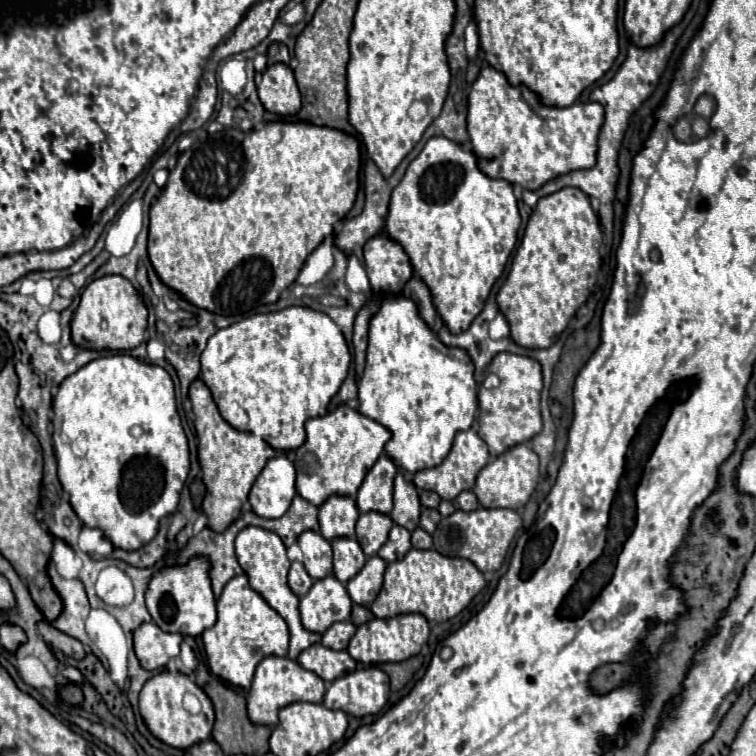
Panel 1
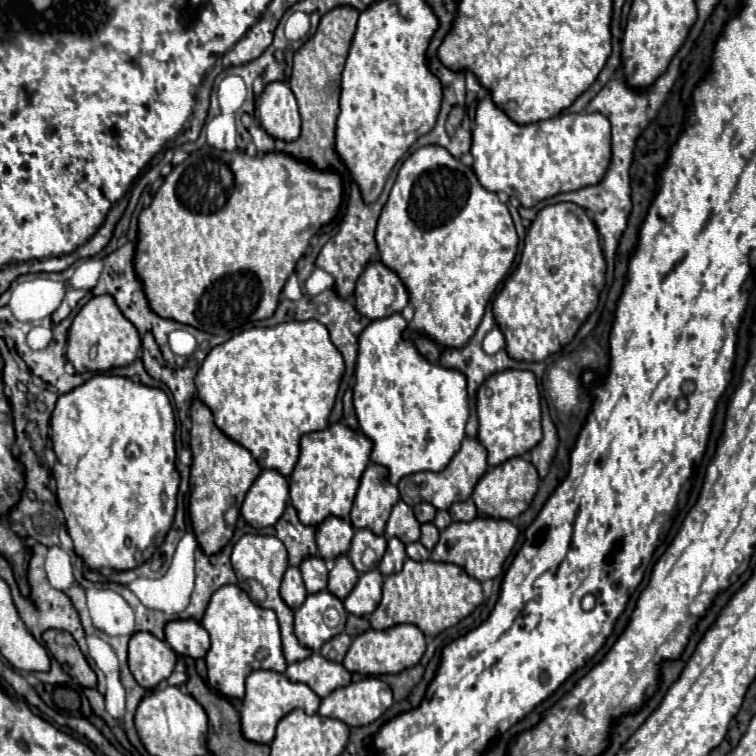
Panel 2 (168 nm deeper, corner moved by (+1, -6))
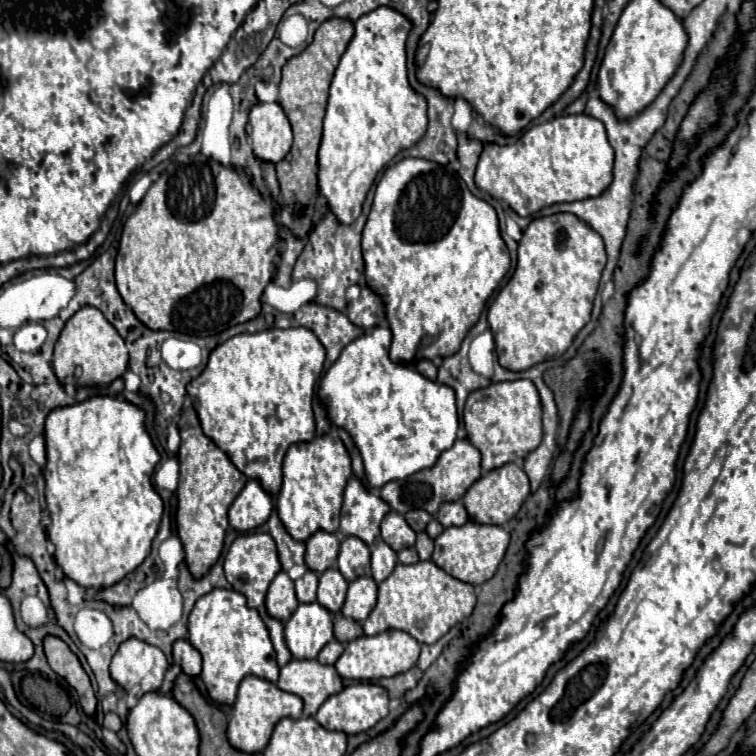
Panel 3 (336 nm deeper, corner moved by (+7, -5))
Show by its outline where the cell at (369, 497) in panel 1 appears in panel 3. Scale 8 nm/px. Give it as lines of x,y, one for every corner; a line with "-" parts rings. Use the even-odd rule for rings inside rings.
352,476
344,490
340,532
344,536
356,536
370,546
380,534
380,522
388,512
390,506
376,492
368,492
360,480

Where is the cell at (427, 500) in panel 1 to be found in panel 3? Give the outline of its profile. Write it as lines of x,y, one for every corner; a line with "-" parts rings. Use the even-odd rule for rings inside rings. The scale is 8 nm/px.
412,510
412,512
406,514
406,522
408,522
408,526
410,526
414,532
424,532
426,524
430,522
430,518
432,518
432,516
430,516
426,510

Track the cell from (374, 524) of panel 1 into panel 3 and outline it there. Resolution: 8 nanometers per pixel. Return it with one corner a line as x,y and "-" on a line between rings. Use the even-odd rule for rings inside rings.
348,536
338,554
338,570
346,582
354,582
360,576
370,576
370,548
354,536

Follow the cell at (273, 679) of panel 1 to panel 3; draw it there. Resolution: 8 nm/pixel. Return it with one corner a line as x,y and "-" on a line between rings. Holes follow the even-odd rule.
246,676
240,684
238,698
228,722
228,742
246,754
258,754
266,748
270,734
274,730
274,724
278,724
282,718
294,718
298,720
302,716
302,700
296,694
288,694
280,690
276,684
256,678
256,676

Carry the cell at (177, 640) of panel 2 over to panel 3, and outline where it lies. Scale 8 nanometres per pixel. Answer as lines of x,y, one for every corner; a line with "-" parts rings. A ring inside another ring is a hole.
176,640
174,642
174,662
188,676
198,676
202,670
200,652
196,648
192,648
188,640

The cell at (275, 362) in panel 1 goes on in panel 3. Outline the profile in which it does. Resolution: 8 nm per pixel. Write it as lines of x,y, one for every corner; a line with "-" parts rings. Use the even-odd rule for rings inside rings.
274,328
256,334
238,334
212,350
204,372
186,386
204,434
228,454
244,476
256,478
270,496
276,496
282,486
282,460
290,444
310,442
316,436
312,398
324,368
324,358
324,346
320,346
308,328

